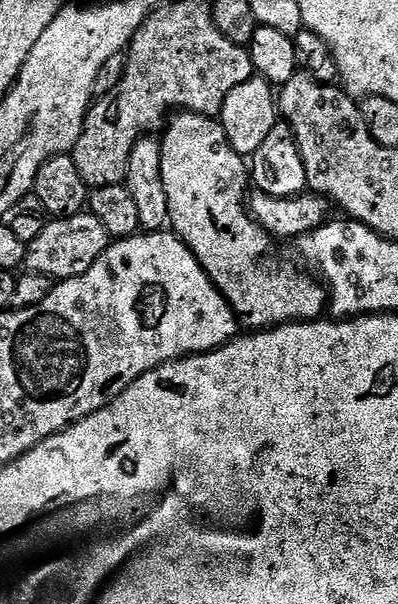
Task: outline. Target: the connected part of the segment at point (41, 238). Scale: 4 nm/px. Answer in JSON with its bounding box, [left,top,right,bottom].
[25,210,112,282]

